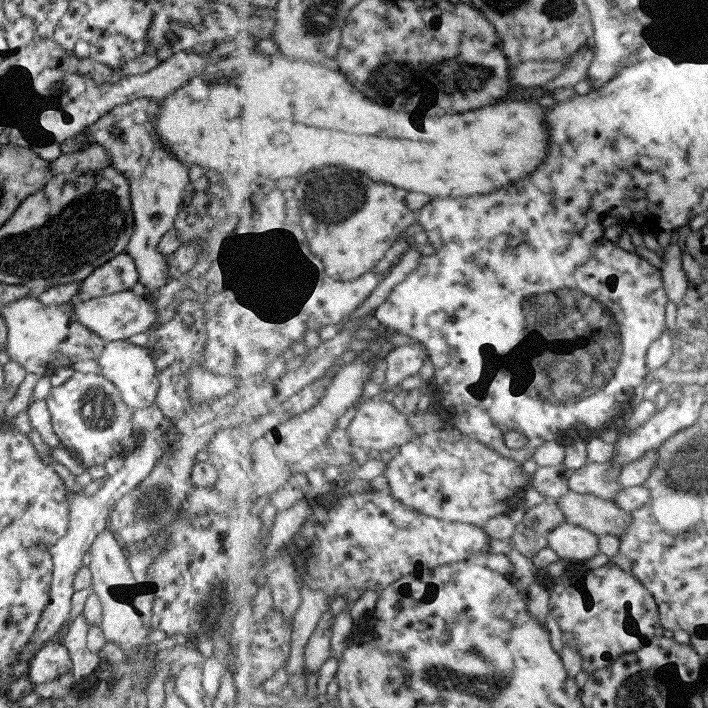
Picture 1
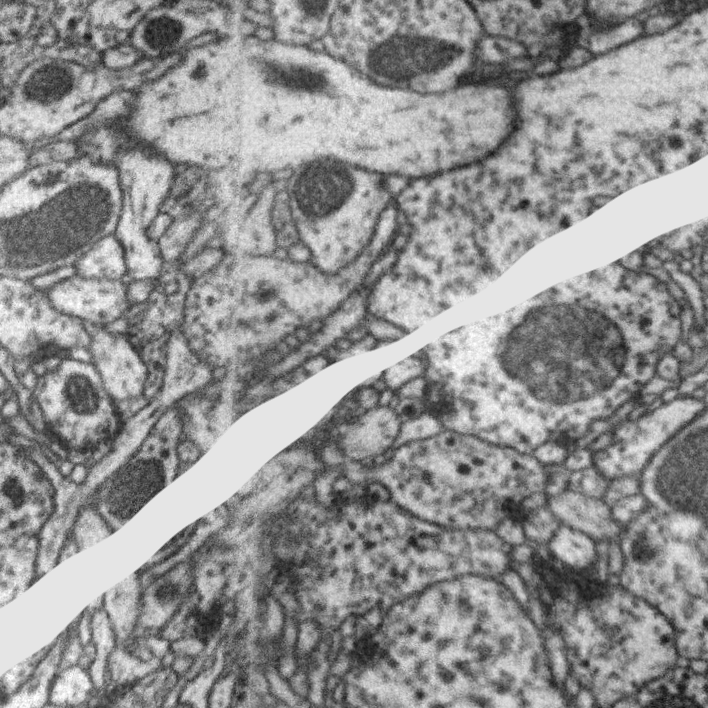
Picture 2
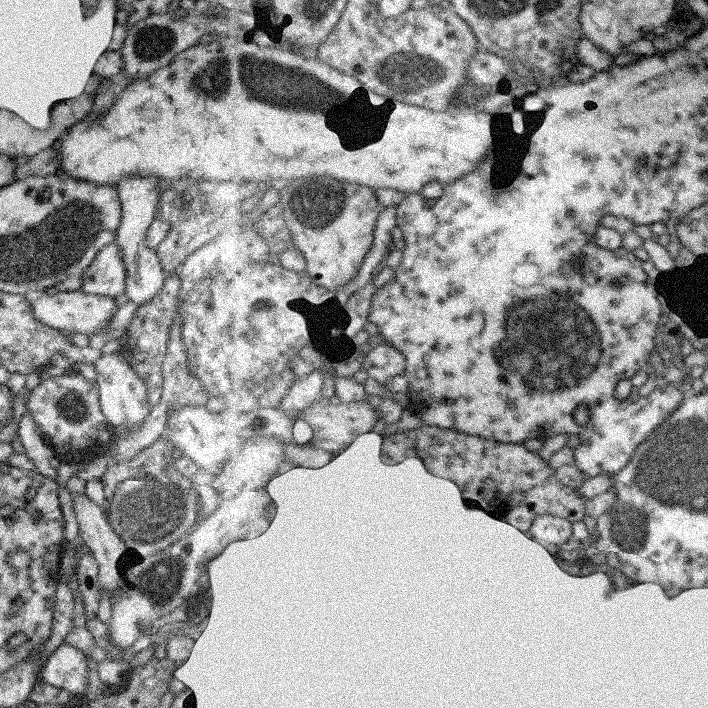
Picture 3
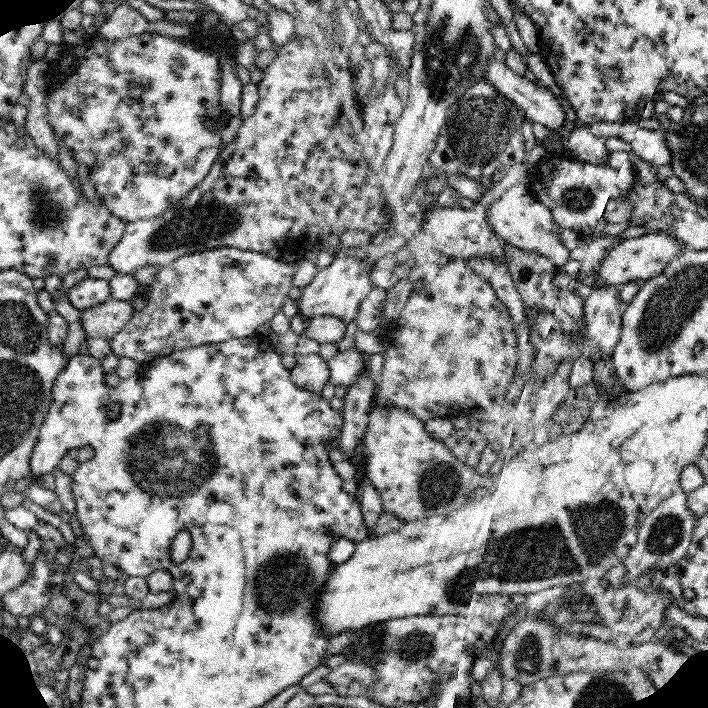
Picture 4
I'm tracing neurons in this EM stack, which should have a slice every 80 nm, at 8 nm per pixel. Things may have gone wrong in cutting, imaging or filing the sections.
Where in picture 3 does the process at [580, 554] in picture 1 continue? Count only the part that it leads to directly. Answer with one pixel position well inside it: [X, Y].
[550, 530]

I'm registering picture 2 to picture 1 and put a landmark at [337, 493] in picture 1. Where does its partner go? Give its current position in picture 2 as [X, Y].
[344, 504]

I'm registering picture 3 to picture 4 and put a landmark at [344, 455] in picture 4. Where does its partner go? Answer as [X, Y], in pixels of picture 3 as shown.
[387, 274]

